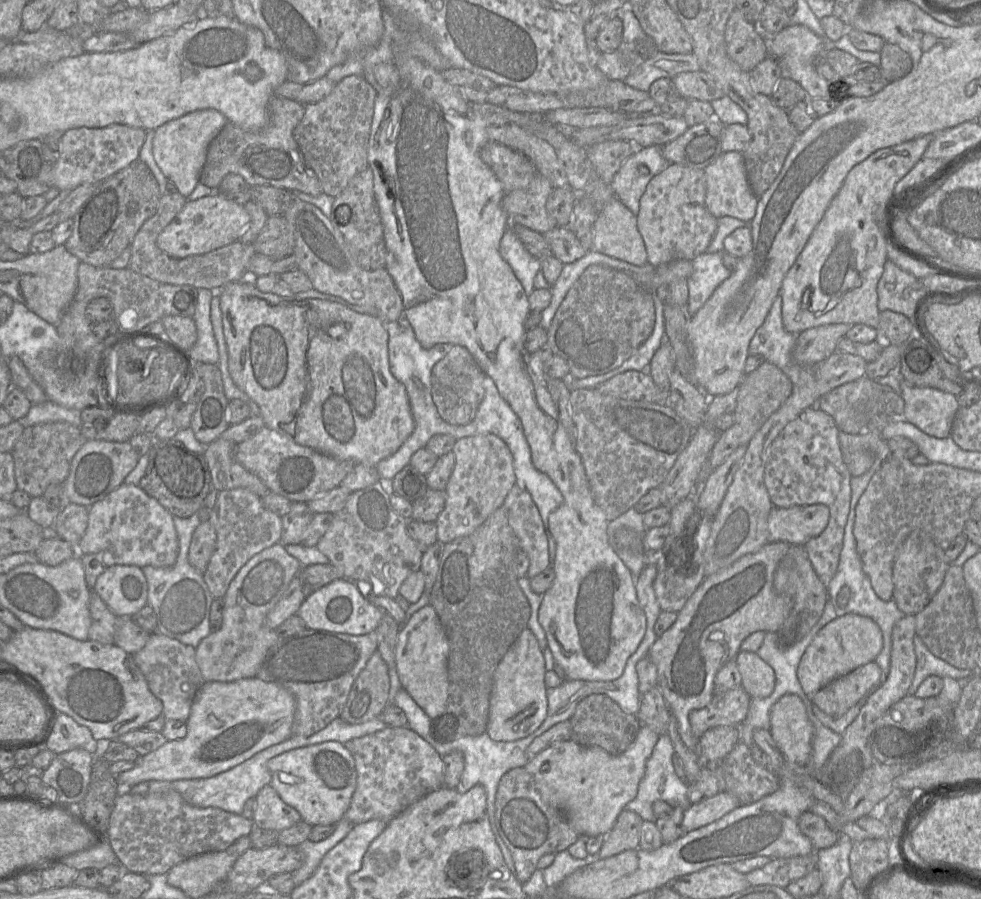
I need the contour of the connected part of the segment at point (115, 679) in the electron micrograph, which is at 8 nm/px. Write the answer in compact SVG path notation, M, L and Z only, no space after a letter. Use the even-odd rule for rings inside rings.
M24 626L2 643L2 658L37 678L59 712L91 731L98 743L95 757L104 758L110 740L163 715L163 704L150 691L133 655L114 643L80 641L57 631Z

